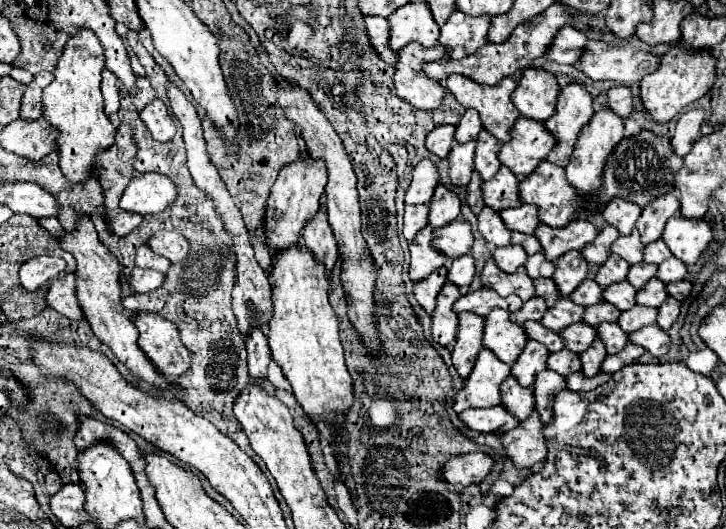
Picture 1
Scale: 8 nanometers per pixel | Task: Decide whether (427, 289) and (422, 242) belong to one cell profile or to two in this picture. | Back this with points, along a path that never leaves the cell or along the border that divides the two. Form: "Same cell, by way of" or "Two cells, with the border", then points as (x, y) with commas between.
Two cells, with the border (415, 282), (422, 281), (423, 279), (425, 279), (425, 277), (428, 277), (431, 273), (433, 273), (435, 269), (447, 266)

